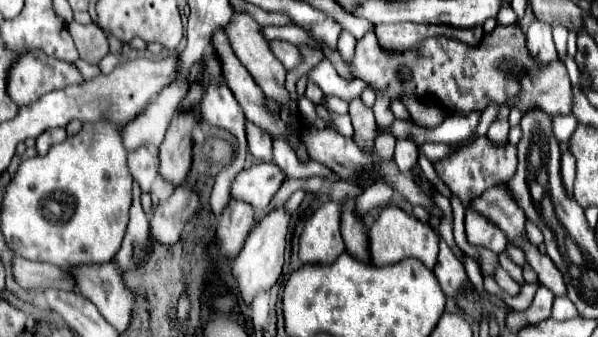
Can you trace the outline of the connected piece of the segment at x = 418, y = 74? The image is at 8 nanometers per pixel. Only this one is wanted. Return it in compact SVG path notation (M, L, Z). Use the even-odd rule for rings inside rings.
M518 23L502 27L498 25L492 33L486 33L478 47L468 47L460 41L448 37L430 37L420 47L410 51L384 51L380 47L374 31L368 31L356 45L356 53L348 65L343 61L339 51L329 49L321 43L321 48L329 61L346 81L362 79L376 87L374 117L378 127L388 127L394 121L390 103L400 97L412 99L436 99L444 113L452 115L454 107L458 115L468 115L472 111L482 113L492 103L500 105L502 91L492 91L488 85L506 85L518 81L522 85L520 113L540 109L548 115L568 115L570 113L570 81L566 67L560 61L540 65L532 59L526 49L524 33Z

